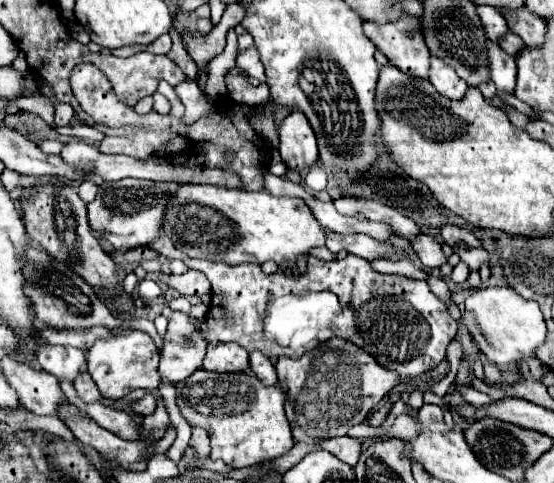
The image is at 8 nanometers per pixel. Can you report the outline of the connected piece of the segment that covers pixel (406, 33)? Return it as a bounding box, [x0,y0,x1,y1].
[363,16,431,78]

